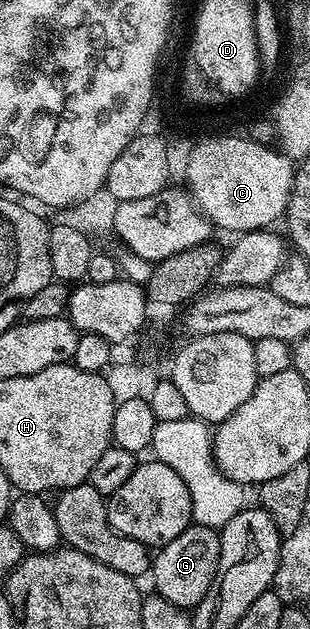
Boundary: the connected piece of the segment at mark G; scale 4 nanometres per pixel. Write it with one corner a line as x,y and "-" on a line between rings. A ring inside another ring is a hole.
193,523
188,529
181,531
181,535
177,535
177,539
162,546
154,554
149,570
150,576
155,576
154,592
160,597
169,599
169,603
173,603
177,607
194,611
201,603
201,599
205,599
205,595
217,575
220,559
219,530

